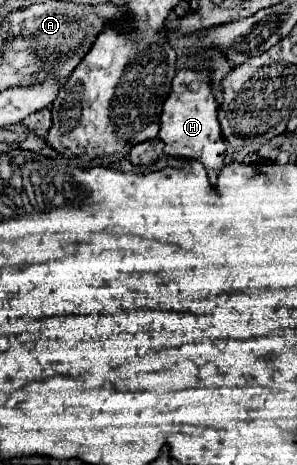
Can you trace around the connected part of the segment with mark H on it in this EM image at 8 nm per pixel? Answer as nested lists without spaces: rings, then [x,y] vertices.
[[[182,68],[176,72],[172,80],[172,92],[168,100],[164,102],[164,110],[160,116],[160,134],[166,156],[184,156],[198,160],[206,166],[210,182],[216,182],[216,176],[224,164],[224,152],[226,142],[220,134],[220,122],[218,122],[218,102],[212,94],[210,84],[212,70],[206,68]]]

